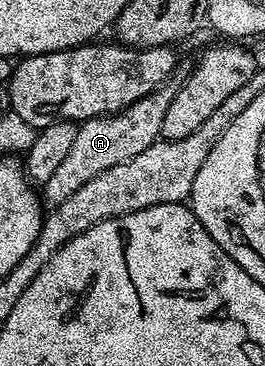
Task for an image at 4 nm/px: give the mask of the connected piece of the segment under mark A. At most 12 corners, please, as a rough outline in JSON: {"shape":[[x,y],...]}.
{"shape":[[175,87],[82,120],[42,202],[160,142]]}

